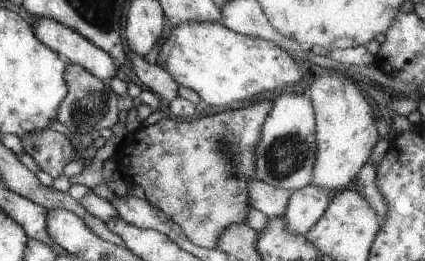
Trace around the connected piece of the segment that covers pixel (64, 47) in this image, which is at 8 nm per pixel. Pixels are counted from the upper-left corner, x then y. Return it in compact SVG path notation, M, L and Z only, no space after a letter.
M38 17L31 25L36 38L68 62L82 66L106 82L116 76L118 67L108 52L92 44L79 32L53 18Z

